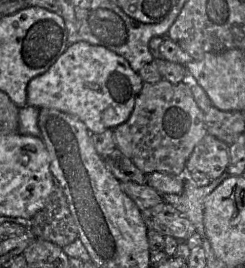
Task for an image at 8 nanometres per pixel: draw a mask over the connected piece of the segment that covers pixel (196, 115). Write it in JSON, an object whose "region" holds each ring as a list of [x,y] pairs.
{"region":[[[161,79],[156,83],[143,83],[133,111],[126,122],[113,128],[116,148],[123,152],[145,174],[162,172],[173,175],[184,175],[186,162],[194,147],[208,134],[204,113],[197,106],[190,87],[183,81],[171,82]]]}

